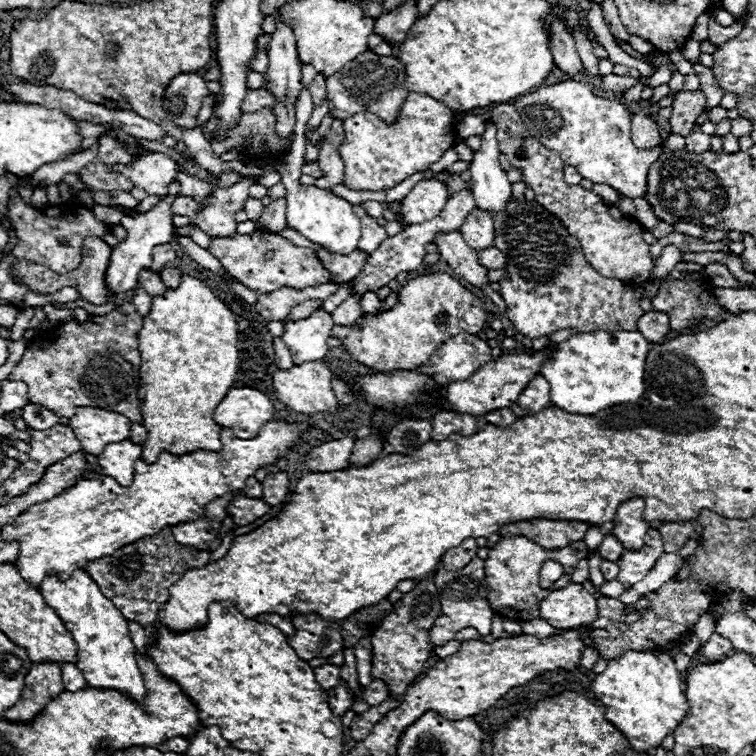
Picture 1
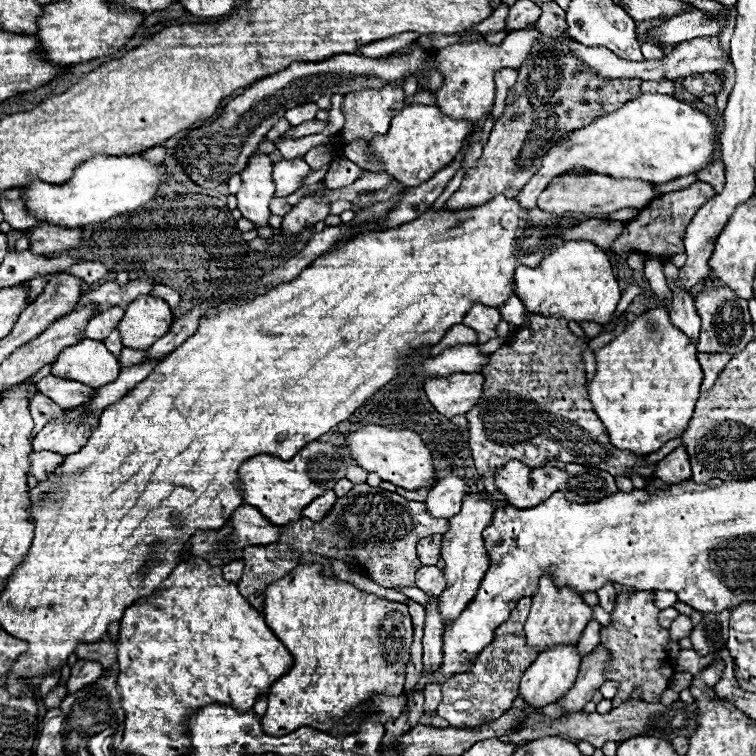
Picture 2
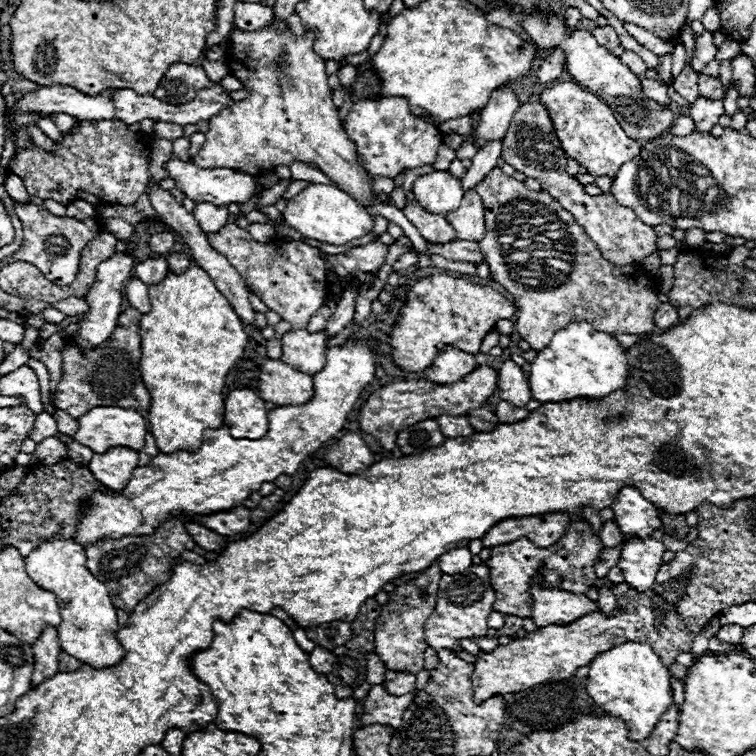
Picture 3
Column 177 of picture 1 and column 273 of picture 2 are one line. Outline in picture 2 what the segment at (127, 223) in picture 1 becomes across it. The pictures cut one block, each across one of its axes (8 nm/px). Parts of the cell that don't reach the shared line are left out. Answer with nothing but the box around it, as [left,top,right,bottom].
[236,154,274,226]

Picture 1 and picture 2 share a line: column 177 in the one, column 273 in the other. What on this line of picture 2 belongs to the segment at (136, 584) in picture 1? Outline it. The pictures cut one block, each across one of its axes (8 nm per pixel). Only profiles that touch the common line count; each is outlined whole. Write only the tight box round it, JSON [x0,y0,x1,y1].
[238,482,450,612]

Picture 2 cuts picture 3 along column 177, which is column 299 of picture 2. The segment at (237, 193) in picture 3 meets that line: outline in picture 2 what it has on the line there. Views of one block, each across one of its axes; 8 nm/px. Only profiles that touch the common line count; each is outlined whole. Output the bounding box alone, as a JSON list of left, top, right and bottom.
[272,158,310,198]

